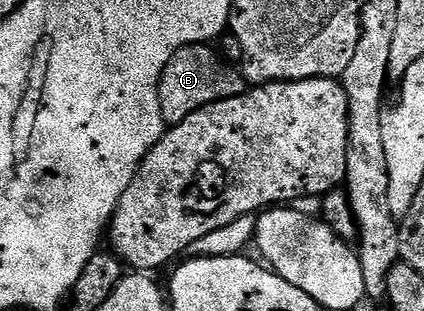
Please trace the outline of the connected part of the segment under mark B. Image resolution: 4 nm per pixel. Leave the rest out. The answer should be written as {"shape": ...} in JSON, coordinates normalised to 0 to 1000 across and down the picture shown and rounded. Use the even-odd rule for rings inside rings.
{"shape":[[[488,141],[439,148],[420,161],[389,206],[389,232],[375,260],[375,318],[380,373],[396,408],[427,399],[436,373],[465,360],[505,328],[557,315],[587,286],[587,267],[573,248],[571,222],[547,206],[514,158]]]}

